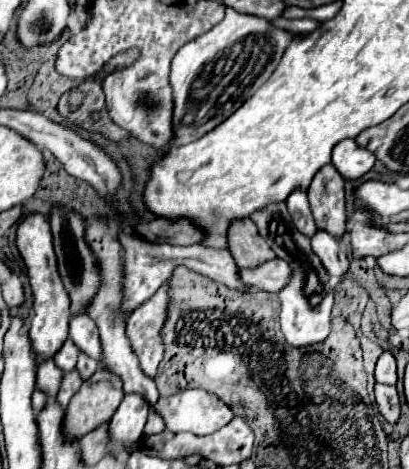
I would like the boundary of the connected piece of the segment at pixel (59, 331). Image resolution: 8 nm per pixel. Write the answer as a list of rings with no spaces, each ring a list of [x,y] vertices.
[[[28,213],[22,217],[22,221],[16,227],[16,247],[26,263],[30,285],[34,291],[34,317],[28,337],[34,353],[34,363],[38,367],[44,359],[52,359],[68,337],[68,293],[64,293],[62,289],[62,281],[56,269],[56,255],[52,249],[50,225],[42,213]]]

